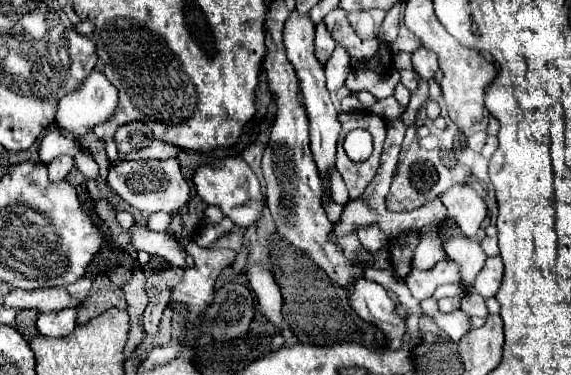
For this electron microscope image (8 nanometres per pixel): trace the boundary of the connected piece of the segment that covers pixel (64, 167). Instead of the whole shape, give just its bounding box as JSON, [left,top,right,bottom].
[47,156,73,182]

